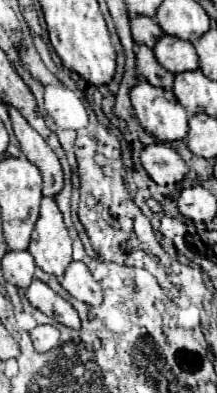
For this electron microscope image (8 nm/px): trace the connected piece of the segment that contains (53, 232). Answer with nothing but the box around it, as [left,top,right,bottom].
[29,197,71,279]

